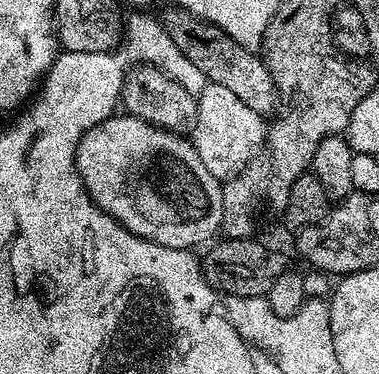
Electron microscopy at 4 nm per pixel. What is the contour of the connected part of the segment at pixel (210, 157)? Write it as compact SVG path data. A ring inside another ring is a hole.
M206 85L197 100L198 112L192 132L194 148L200 153L208 173L212 173L220 181L231 179L263 150L268 130L267 120L248 109L248 105L244 105L244 101L236 97L236 93L224 89L224 85Z

